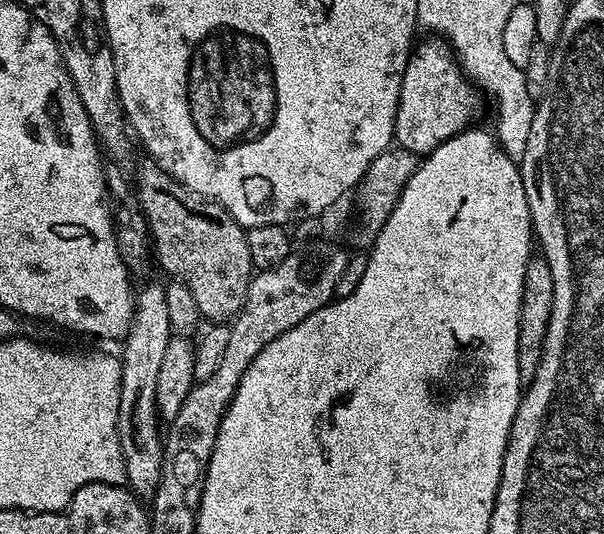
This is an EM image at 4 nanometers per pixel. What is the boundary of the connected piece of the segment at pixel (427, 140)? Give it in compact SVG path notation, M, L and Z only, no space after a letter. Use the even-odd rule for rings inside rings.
M428 38L415 45L402 78L394 140L408 152L427 154L441 142L465 131L480 112L479 91L464 75L451 47L443 39Z

